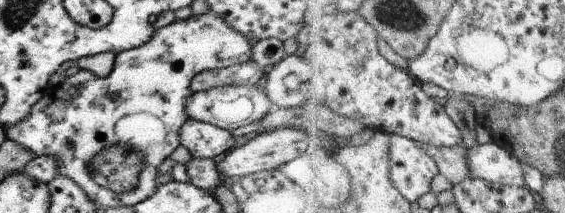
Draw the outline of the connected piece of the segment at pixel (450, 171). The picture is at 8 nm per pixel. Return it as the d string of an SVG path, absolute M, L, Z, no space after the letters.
M415 142L428 152L439 165L440 172L453 184L464 181L471 177L470 168L467 162L467 148L462 145L454 147L436 147L429 143Z

